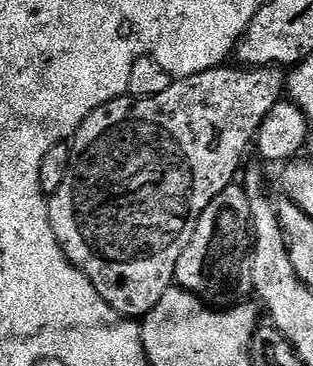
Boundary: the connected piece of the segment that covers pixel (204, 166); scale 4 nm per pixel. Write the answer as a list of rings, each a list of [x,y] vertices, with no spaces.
[[[228,68],[211,69],[205,73],[173,80],[172,85],[166,87],[166,91],[162,91],[162,95],[157,97],[142,99],[141,101],[121,99],[106,103],[95,109],[77,127],[74,136],[71,138],[68,151],[68,170],[62,179],[62,187],[58,187],[58,191],[54,191],[47,198],[48,218],[50,219],[52,234],[60,250],[68,257],[68,264],[75,267],[79,273],[90,281],[94,291],[98,291],[98,295],[103,299],[104,304],[109,305],[115,313],[120,314],[125,319],[143,319],[148,316],[150,311],[154,311],[154,307],[158,307],[158,299],[162,299],[162,295],[166,295],[166,291],[176,280],[178,255],[182,255],[182,251],[186,251],[186,243],[190,243],[190,235],[194,235],[194,227],[198,223],[202,211],[206,211],[206,207],[210,207],[212,200],[218,195],[222,195],[222,191],[226,191],[226,187],[237,180],[236,172],[240,169],[240,160],[243,159],[244,152],[247,149],[249,152],[256,132],[260,129],[260,125],[266,119],[268,112],[285,96],[285,78],[279,77],[276,74],[279,72],[275,68]]]

